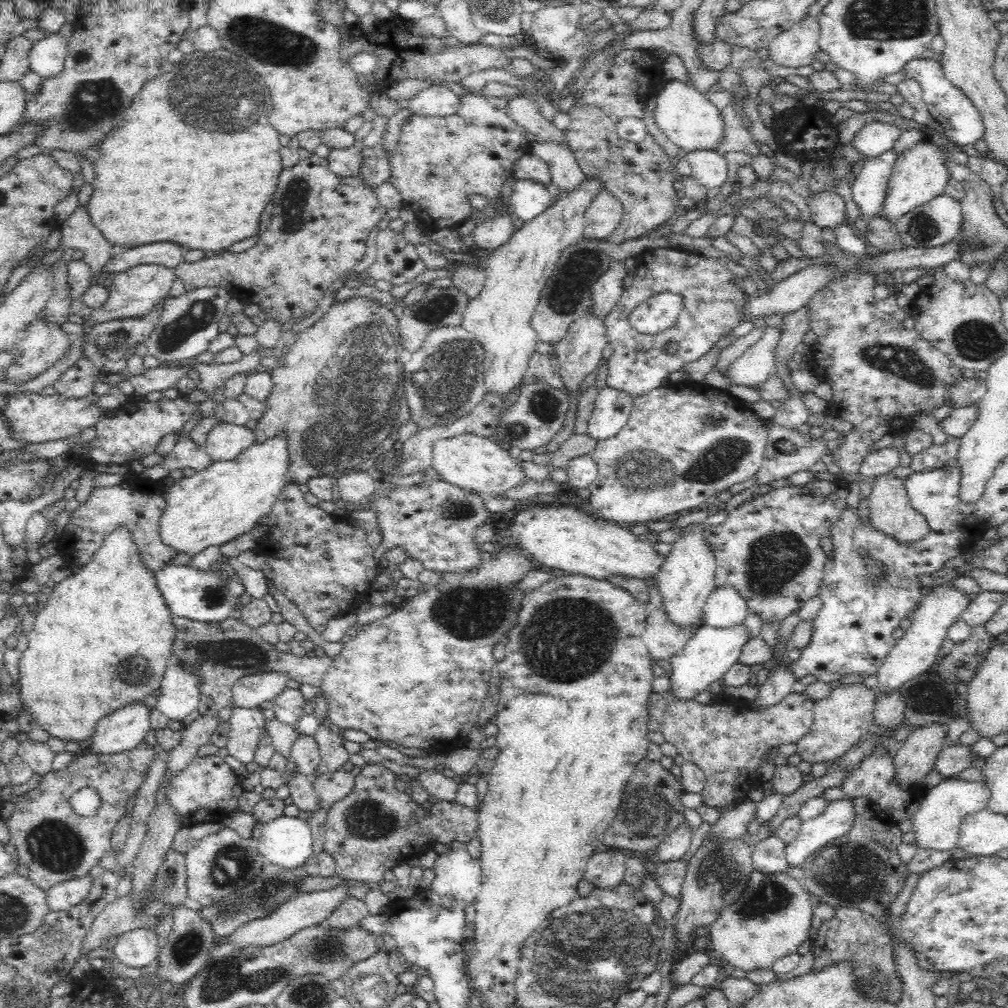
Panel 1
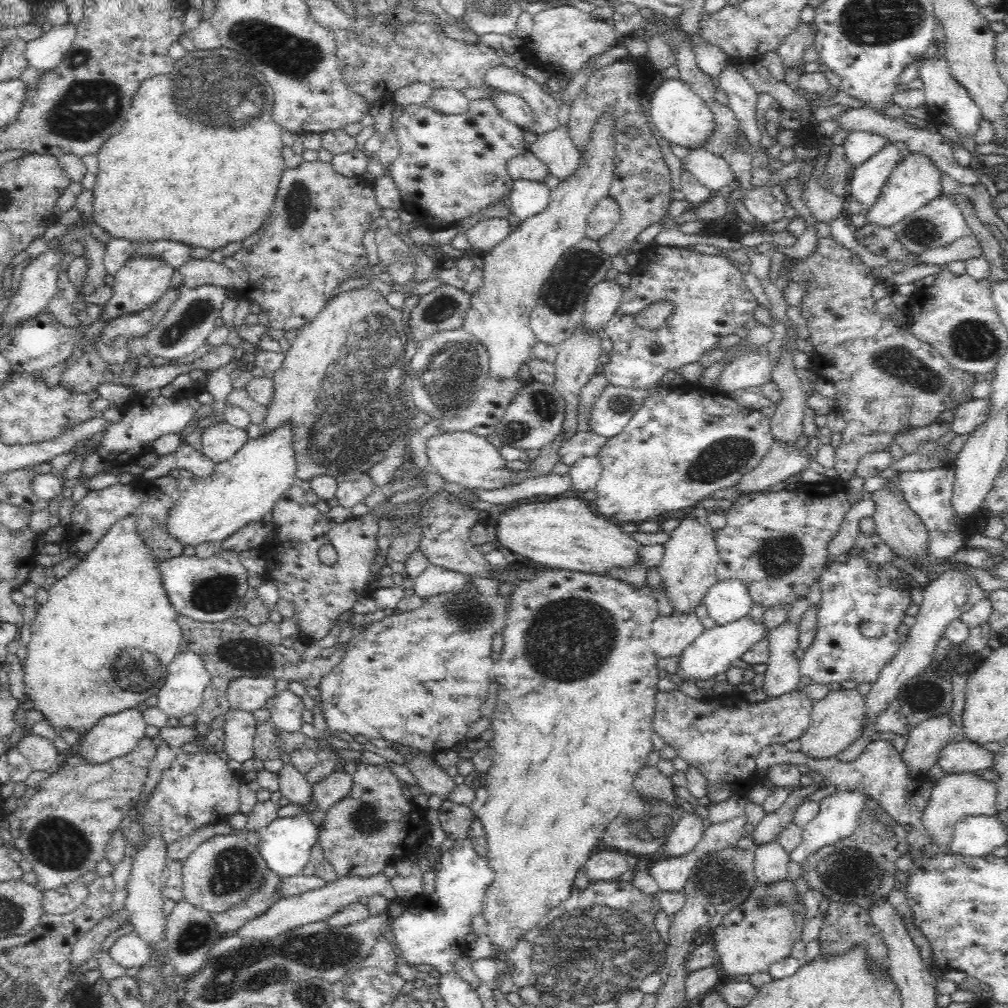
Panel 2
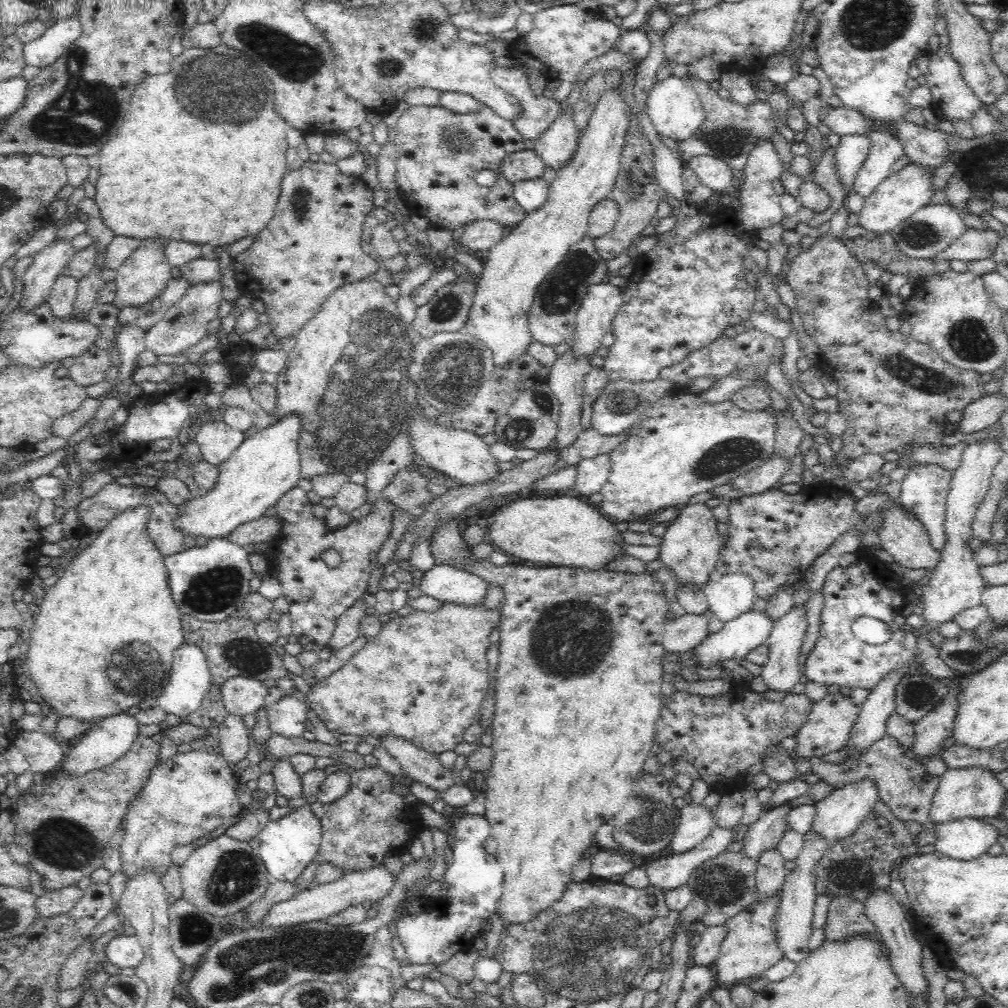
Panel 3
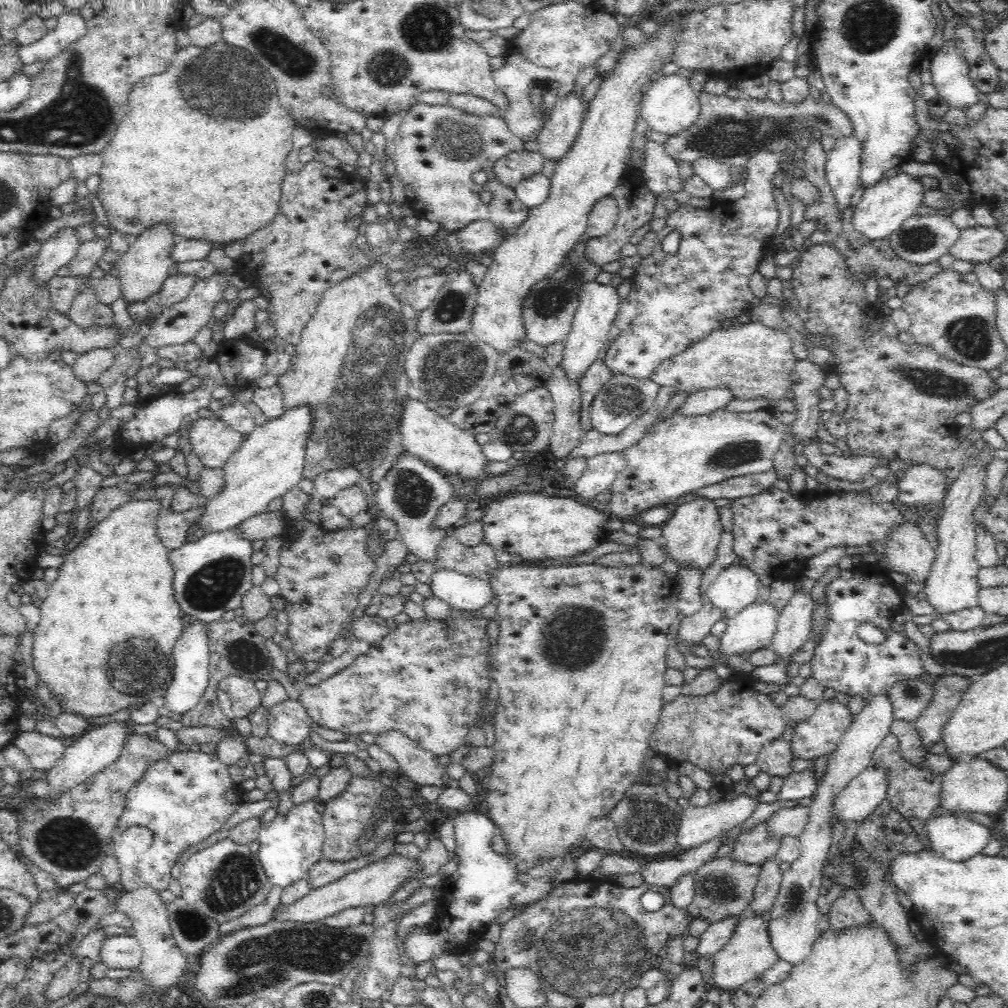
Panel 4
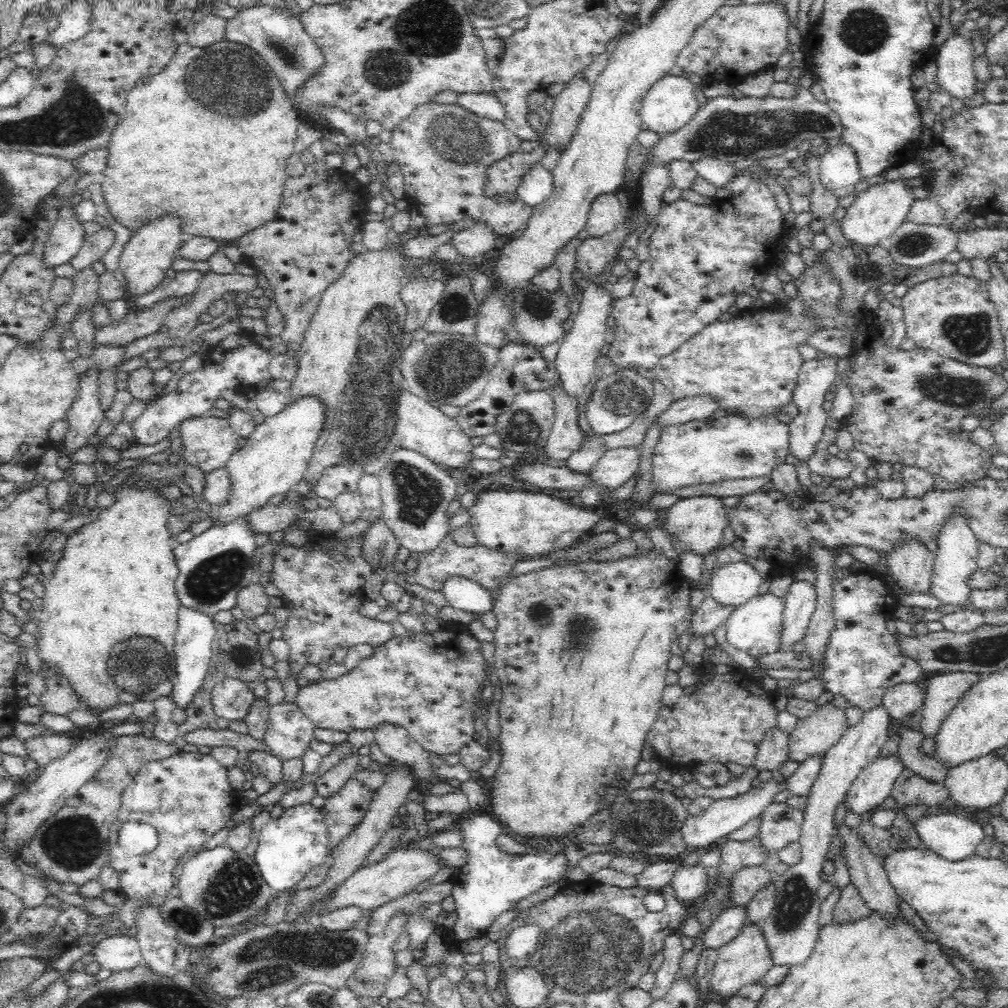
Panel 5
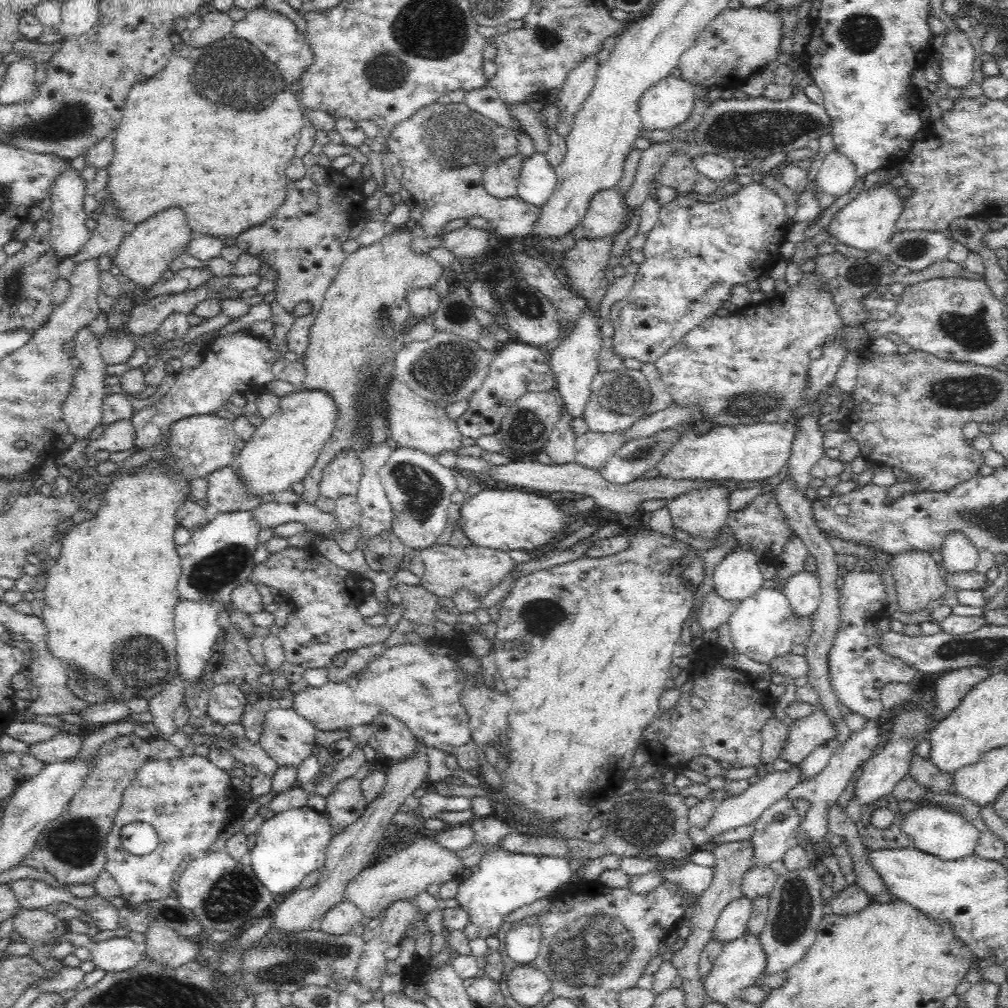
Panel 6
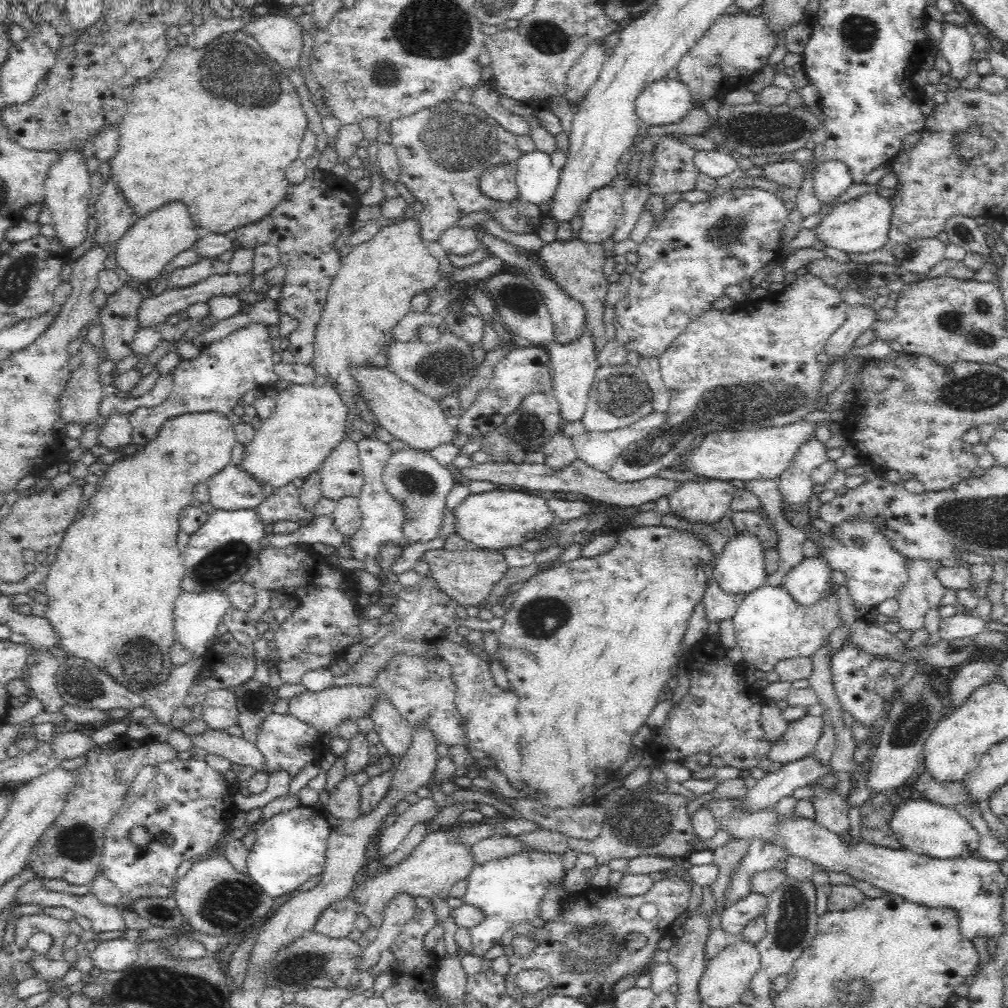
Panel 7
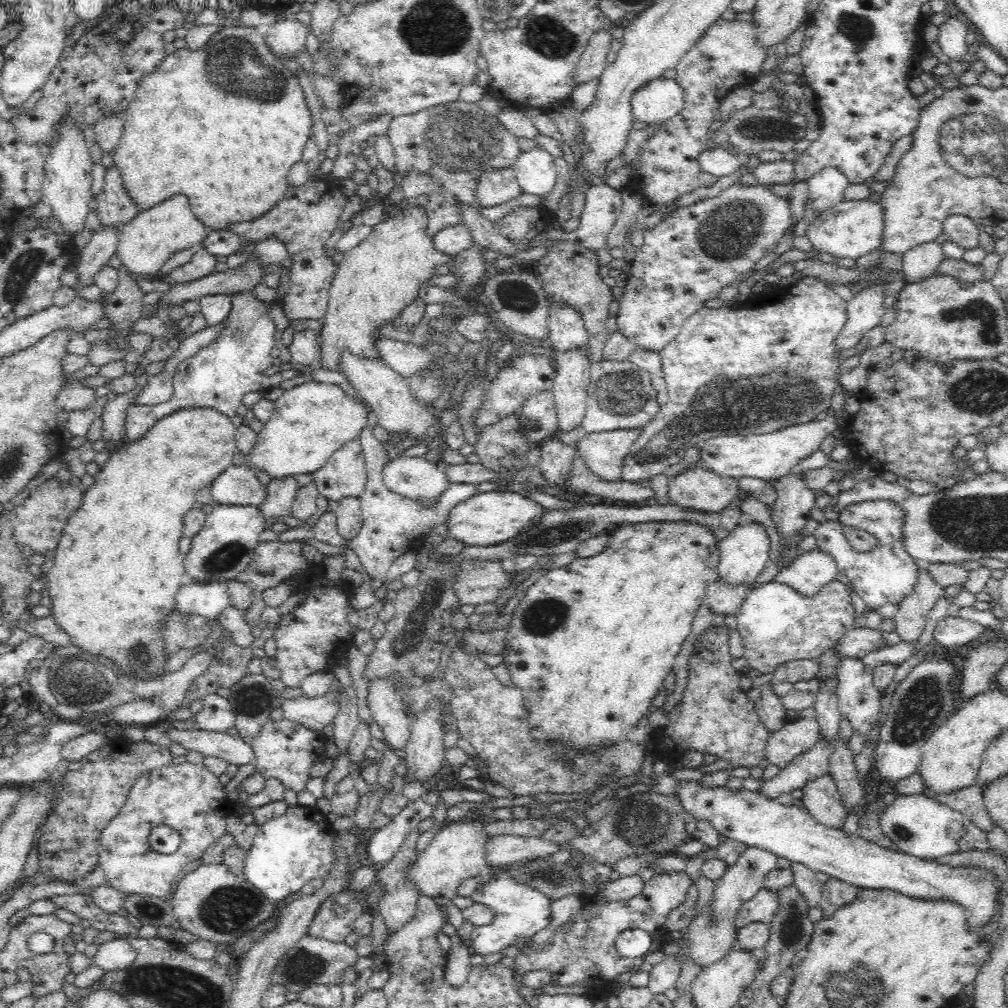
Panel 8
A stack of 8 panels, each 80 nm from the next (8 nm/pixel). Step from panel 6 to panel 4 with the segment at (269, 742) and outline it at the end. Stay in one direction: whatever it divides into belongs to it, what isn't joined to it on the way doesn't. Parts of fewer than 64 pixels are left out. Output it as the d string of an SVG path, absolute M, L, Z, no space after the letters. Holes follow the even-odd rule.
M294 699L285 700L269 708L268 712L267 734L270 735L274 741L279 742L279 744L283 746L295 748L293 752L296 752L298 748L303 748L303 745L308 744L310 732L313 728L313 720L308 716L306 709L304 709L300 701Z

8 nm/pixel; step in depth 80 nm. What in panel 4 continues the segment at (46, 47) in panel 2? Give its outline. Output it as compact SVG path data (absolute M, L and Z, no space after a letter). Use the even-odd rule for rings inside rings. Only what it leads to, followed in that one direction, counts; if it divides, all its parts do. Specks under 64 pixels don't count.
M79 10L66 11L57 18L57 26L49 30L46 36L32 44L19 45L17 49L19 61L22 66L34 64L38 60L47 62L58 56L58 52L62 52L72 42L83 37L86 31L86 21Z

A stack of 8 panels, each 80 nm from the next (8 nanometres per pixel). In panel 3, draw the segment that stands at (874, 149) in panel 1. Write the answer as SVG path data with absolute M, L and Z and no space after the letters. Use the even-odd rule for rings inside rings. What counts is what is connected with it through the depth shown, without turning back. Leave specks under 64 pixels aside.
M844 135L834 149L833 172L838 176L839 184L848 198L854 192L854 181L859 168L870 152L870 139L866 135Z

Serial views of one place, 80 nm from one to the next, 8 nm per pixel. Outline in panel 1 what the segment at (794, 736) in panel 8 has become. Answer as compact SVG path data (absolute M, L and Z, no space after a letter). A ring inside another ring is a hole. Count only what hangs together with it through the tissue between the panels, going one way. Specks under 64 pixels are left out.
M862 683L849 686L834 685L832 692L826 698L813 703L812 728L798 740L796 755L800 761L808 762L811 765L839 759L868 735L874 711L874 691L872 689L864 687Z

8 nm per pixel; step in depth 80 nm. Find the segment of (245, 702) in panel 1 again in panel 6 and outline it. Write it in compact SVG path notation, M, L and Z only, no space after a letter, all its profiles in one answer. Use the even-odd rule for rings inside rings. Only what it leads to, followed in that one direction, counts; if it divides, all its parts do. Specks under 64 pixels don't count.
M219 684L212 687L206 704L206 715L223 727L239 723L244 710L244 692L238 685Z

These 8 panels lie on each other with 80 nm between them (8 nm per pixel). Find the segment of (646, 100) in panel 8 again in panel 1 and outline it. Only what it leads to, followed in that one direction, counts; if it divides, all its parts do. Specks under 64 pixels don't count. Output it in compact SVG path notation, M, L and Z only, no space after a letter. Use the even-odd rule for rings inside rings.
M678 80L661 83L653 94L655 95L654 120L670 142L686 150L687 153L695 150L715 150L722 138L725 115L716 108L708 96L696 91L690 84Z

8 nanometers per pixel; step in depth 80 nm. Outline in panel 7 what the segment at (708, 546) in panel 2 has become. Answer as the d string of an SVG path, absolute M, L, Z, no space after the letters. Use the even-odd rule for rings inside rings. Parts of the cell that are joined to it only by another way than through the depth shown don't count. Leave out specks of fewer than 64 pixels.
M697 475L696 479L679 482L666 497L672 512L690 522L716 522L730 509L737 487L730 480Z

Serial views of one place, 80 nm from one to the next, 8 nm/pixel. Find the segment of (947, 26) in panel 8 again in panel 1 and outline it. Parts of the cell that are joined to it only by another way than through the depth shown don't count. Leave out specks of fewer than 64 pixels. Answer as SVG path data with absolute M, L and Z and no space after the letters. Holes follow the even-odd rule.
M930 57L913 58L903 68L907 79L918 81L922 88L922 102L932 115L932 118L942 125L946 136L960 146L968 146L983 138L985 133L983 118L974 103L944 75L944 68L940 62Z

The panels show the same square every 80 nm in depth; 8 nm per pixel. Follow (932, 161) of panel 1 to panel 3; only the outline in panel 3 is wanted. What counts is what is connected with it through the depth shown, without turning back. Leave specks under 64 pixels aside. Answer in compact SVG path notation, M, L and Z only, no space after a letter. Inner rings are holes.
M910 162L897 173L892 173L882 180L874 188L874 192L870 192L870 196L864 198L862 208L858 213L858 225L876 235L888 233L910 218L914 212L926 206L934 191L932 175L926 169Z

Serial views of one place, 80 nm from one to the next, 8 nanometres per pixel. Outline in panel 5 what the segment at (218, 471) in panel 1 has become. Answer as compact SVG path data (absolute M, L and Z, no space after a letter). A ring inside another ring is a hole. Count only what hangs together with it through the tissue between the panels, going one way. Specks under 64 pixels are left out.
M302 396L296 398L294 402L290 401L290 404L278 415L270 416L263 423L256 424L254 432L246 439L244 446L236 449L226 463L225 469L229 472L232 486L227 503L214 508L212 517L215 524L218 524L218 522L228 524L230 520L236 520L238 516L249 514L254 508L264 506L270 496L286 494L304 478L314 447L326 426L326 410L328 410L326 405L317 396Z

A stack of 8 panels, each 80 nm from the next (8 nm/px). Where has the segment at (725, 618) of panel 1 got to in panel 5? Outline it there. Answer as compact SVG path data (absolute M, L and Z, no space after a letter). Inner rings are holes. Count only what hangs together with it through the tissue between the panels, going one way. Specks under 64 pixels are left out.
M747 561L722 564L714 570L708 592L714 600L728 606L738 606L758 595L762 577Z

